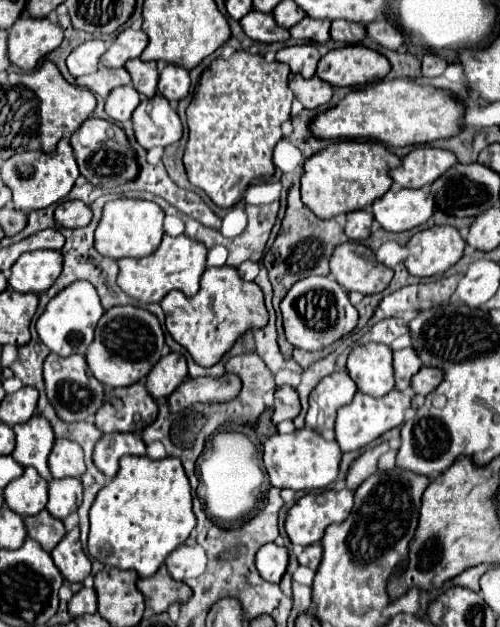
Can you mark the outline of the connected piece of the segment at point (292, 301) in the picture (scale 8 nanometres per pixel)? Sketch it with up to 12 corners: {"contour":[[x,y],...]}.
{"contour":[[329,276],[293,284],[281,302],[287,340],[315,352],[359,320]]}

